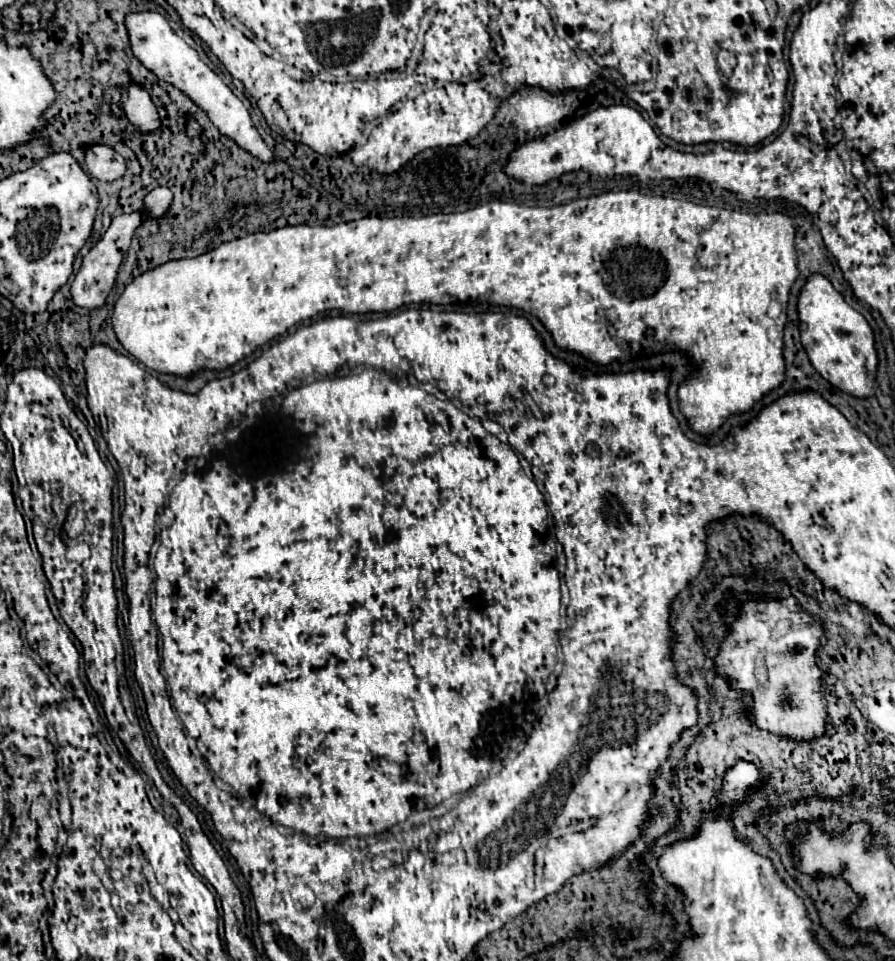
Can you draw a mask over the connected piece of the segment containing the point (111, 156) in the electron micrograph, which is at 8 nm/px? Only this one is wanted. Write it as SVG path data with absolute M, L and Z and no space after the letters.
M93 146L89 152L85 152L87 170L97 180L117 180L125 174L125 160L109 146Z

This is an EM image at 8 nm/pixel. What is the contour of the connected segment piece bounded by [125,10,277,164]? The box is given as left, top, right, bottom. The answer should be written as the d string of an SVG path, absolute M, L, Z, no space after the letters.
M143 10L143 12L129 12L125 14L125 28L129 32L129 42L135 58L151 70L157 78L173 84L183 94L187 94L207 116L209 120L219 128L219 132L227 138L231 138L237 146L257 156L261 162L275 162L275 150L265 144L265 140L259 136L247 108L243 102L231 92L231 88L199 58L199 54L181 40L169 26L169 22L155 10Z

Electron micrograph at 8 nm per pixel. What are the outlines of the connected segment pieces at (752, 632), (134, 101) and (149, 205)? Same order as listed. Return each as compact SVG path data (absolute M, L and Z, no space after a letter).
M795 598L789 600L773 600L773 602L749 602L745 600L739 610L739 618L733 618L729 612L725 616L731 622L731 634L725 638L721 652L715 660L715 668L719 674L733 680L733 688L745 690L753 696L753 710L749 716L755 720L759 728L769 732L777 732L781 736L789 736L795 740L809 740L825 734L827 714L823 708L823 692L821 692L821 670L815 662L815 650L821 640L821 626L809 614L805 614Z
M131 84L127 88L123 88L123 110L127 114L127 118L141 130L141 132L151 132L159 128L159 116L155 110L155 104L151 102L149 94L137 86Z
M159 186L159 188L151 190L151 192L145 196L143 212L141 212L141 214L143 214L145 218L155 218L155 220L159 220L159 218L163 218L163 216L169 212L171 202L173 202L173 192L171 192L169 188Z

